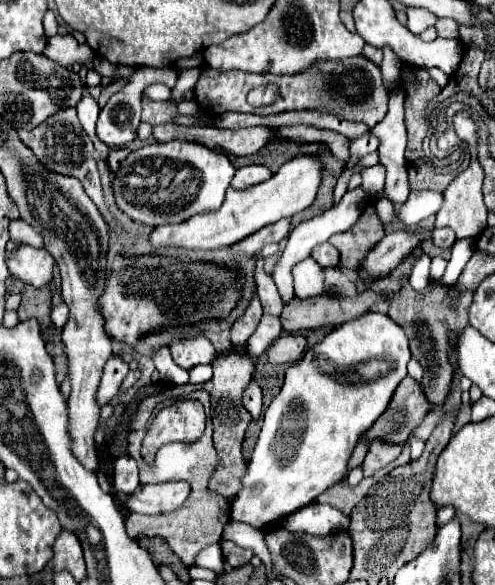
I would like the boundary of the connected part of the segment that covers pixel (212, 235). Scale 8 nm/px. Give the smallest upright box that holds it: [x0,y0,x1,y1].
[150,157,320,251]

